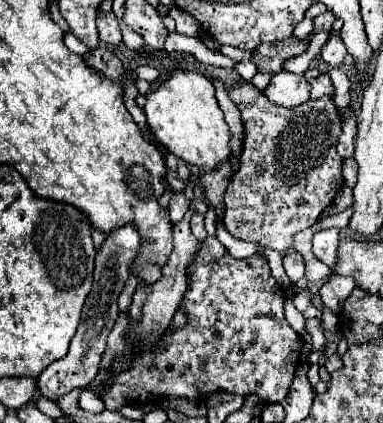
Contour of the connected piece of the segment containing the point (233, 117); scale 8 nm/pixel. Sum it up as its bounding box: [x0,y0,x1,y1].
[211,80,243,158]

